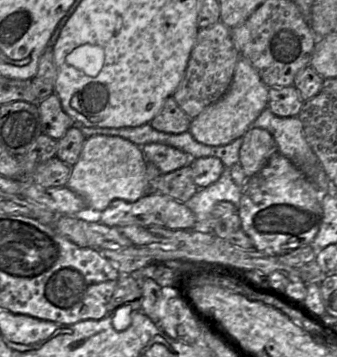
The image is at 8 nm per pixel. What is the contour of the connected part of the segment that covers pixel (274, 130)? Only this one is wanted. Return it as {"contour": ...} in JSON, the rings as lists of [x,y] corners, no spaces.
{"contour":[[[266,107],[252,126],[268,130],[276,141],[278,152],[292,162],[297,159],[304,164],[318,160],[305,138],[298,116],[279,117]]]}

